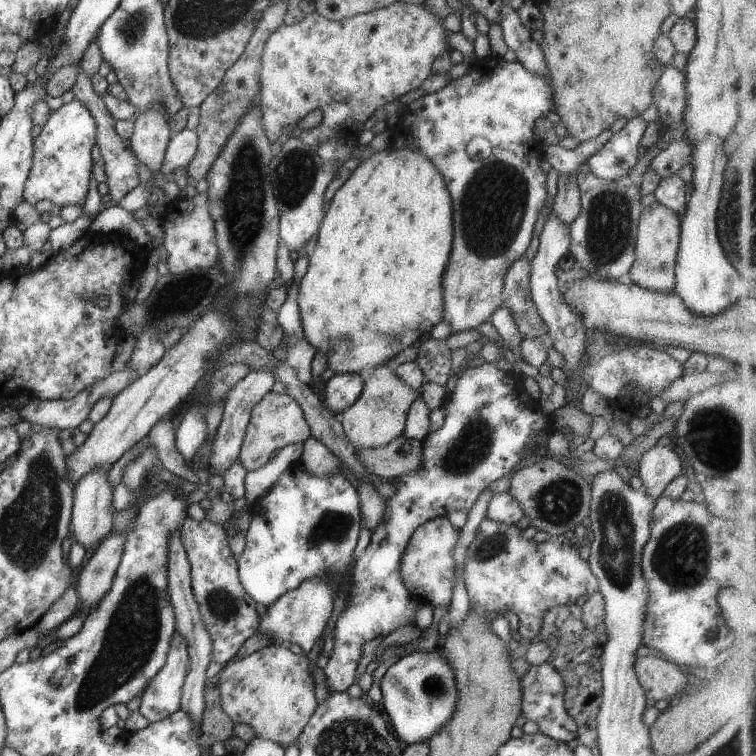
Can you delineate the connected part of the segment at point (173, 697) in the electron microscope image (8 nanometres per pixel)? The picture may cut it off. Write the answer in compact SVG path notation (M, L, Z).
M176 631L171 636L166 662L140 695L137 710L148 723L165 719L180 709L181 688L189 667L187 642Z

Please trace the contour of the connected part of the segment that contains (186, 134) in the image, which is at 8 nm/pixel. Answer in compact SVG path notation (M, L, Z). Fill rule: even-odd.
M183 128L179 133L173 134L164 151L164 158L158 171L160 177L180 167L186 167L194 156L196 145L197 138L194 130Z

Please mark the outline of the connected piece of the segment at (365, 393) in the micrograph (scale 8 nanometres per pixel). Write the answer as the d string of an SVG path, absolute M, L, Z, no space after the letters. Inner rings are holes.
M375 367L373 374L365 378L358 398L338 418L344 438L357 449L386 446L403 433L407 410L417 396L418 392L403 383L389 367Z

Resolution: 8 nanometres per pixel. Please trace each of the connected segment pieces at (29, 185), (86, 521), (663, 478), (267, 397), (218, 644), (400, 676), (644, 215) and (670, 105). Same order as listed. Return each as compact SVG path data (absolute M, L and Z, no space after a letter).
M73 99L50 112L49 119L41 126L41 133L32 143L32 166L27 176L22 200L35 205L45 199L55 208L68 205L83 206L91 174L91 148L96 144L96 125L91 112Z
M90 469L74 482L69 526L73 530L74 541L86 550L98 541L101 542L111 529L111 521L115 515L112 506L113 490L107 480L107 473L101 469Z
M673 443L666 446L655 444L639 458L638 476L641 478L642 489L653 500L681 473L681 460L673 449Z
M269 390L250 413L236 462L246 471L255 471L264 466L279 449L295 443L302 444L309 437L308 425L297 402L287 393L275 394Z
M187 516L180 528L180 540L190 565L190 590L211 640L210 662L223 666L256 632L260 618L255 611L255 602L239 583L236 558L229 549L225 530L207 518L197 522Z
M432 650L429 652L415 652L398 659L383 674L380 680L380 690L383 713L388 718L391 732L402 742L403 746L427 743L431 739L431 734L435 734L435 730L439 730L439 726L443 726L443 722L447 722L447 718L451 718L458 700L455 674L451 666Z
M651 198L644 202L636 229L634 262L628 271L631 283L655 293L663 291L673 293L674 265L679 242L679 218Z
M669 65L665 66L652 89L651 99L663 127L675 127L683 119L687 101L684 74Z

